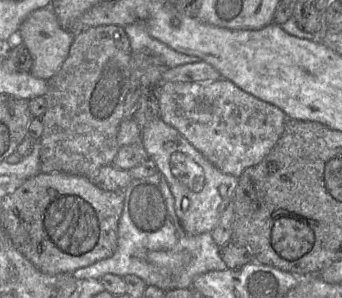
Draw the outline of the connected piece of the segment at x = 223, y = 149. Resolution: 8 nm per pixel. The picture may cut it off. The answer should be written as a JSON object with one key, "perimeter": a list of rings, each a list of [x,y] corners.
{"perimeter":[[[225,78],[213,83],[163,81],[159,85],[159,107],[160,118],[165,123],[177,129],[217,169],[236,178],[265,158],[278,142],[287,122],[281,109],[243,91]]]}

